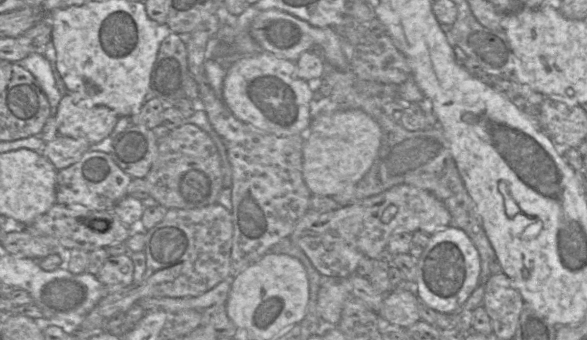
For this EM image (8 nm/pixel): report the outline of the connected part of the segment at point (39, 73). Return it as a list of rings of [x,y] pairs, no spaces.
[[[33,53],[16,63],[27,69],[35,77],[48,97],[51,114],[56,115],[62,94],[57,87],[48,59],[42,54]]]

